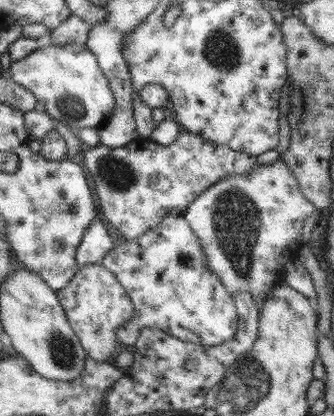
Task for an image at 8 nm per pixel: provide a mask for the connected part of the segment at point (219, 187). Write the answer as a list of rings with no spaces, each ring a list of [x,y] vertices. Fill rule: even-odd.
[[[282,159],[266,165],[259,163],[245,175],[229,175],[203,191],[183,213],[199,239],[211,272],[228,291],[246,291],[254,298],[270,290],[284,275],[285,266],[298,259],[302,246],[304,220],[318,211],[301,192],[292,170]]]

